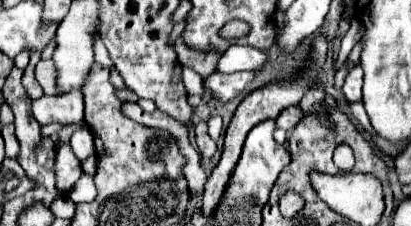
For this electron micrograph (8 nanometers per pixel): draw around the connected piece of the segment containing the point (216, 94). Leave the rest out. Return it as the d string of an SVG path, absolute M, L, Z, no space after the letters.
M240 71L240 73L232 73L232 75L224 75L224 73L212 73L208 77L202 79L204 89L210 91L210 95L214 99L218 99L220 103L228 103L234 97L238 97L246 85L254 79L254 75L250 71Z

